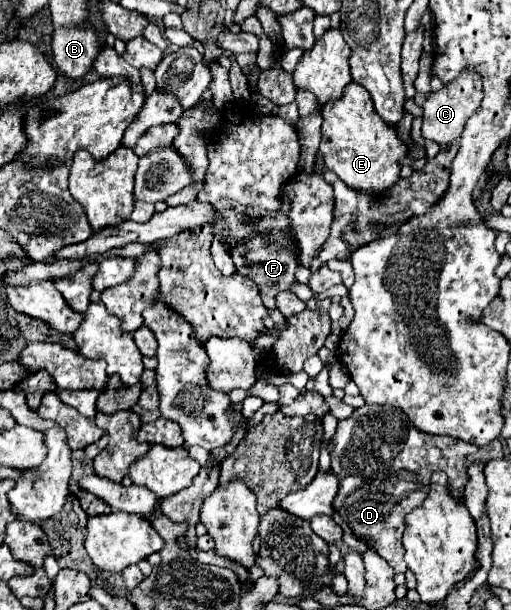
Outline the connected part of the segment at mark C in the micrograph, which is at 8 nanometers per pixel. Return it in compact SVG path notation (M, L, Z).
M474 70L462 72L462 76L458 76L454 82L444 86L440 92L432 92L428 96L426 104L422 106L422 110L424 110L424 114L422 114L422 120L424 120L422 138L440 144L440 148L446 150L446 146L450 146L450 142L460 138L470 114L474 114L474 110L478 110L480 100L482 100L480 74L474 72Z

